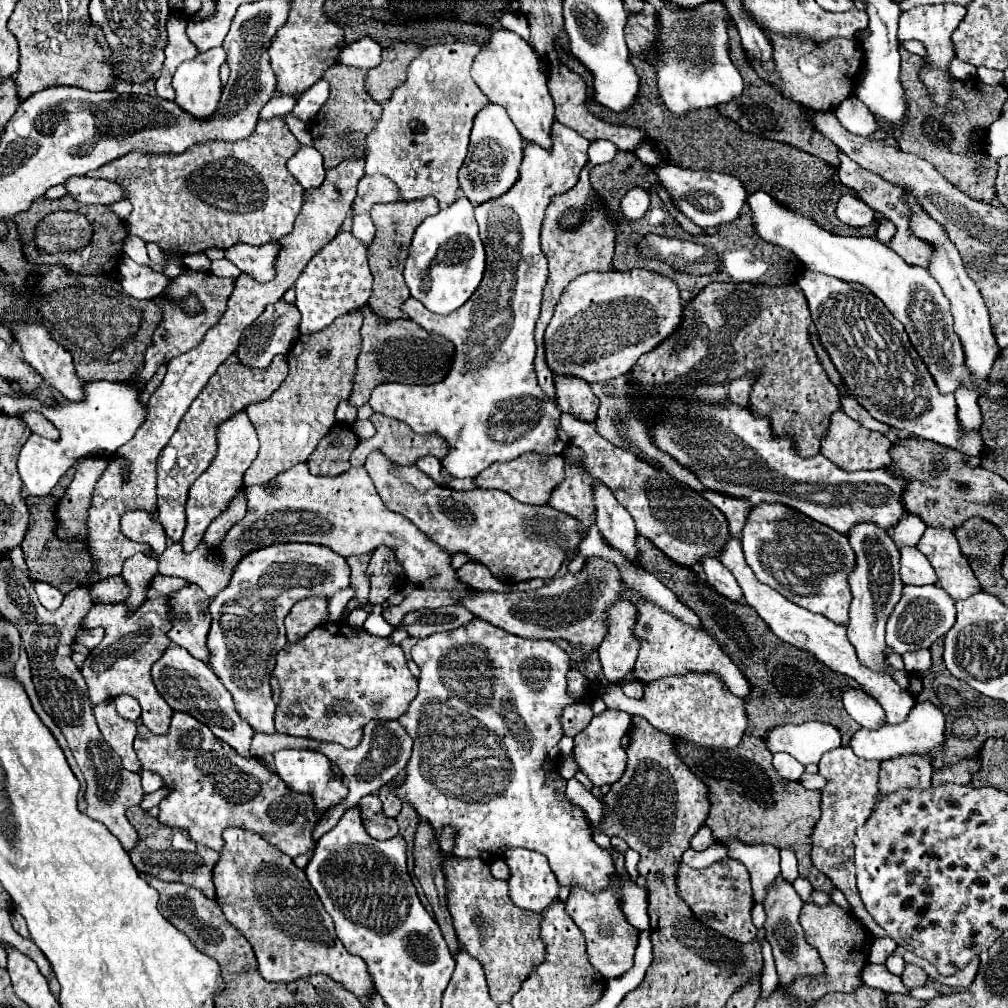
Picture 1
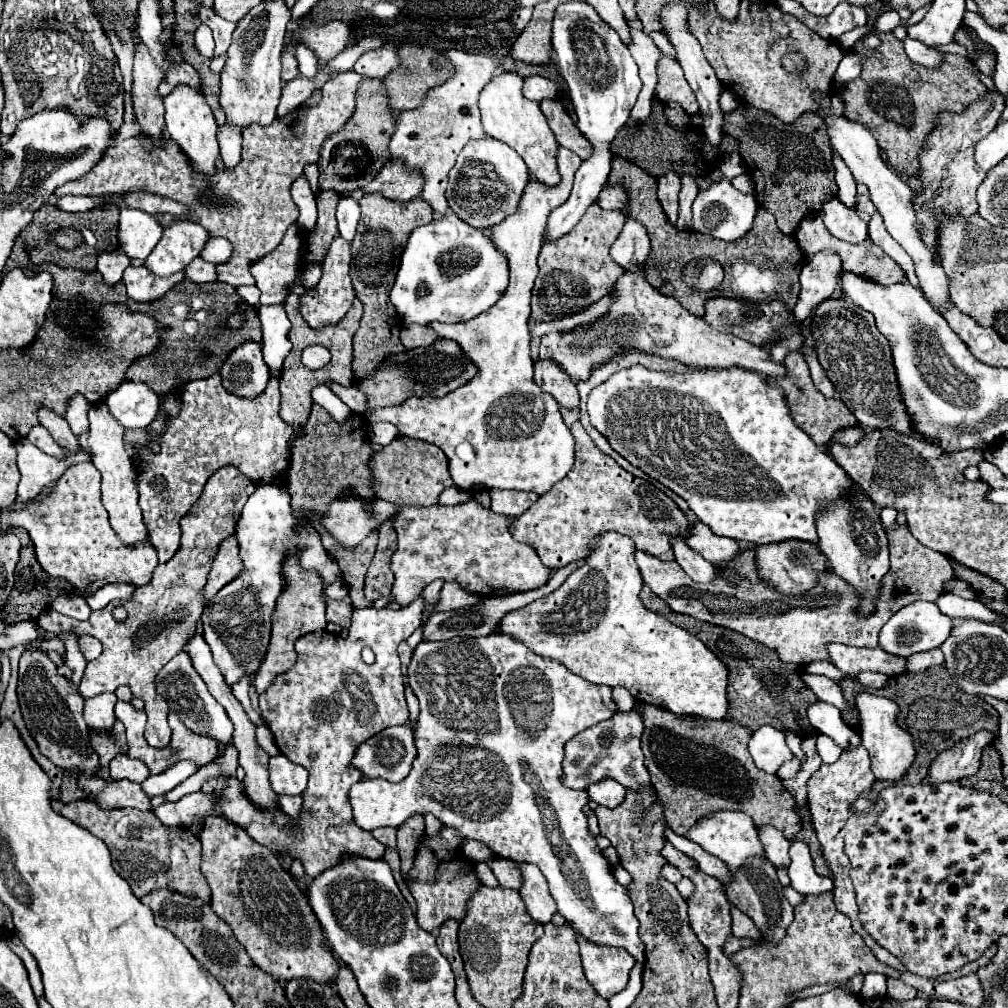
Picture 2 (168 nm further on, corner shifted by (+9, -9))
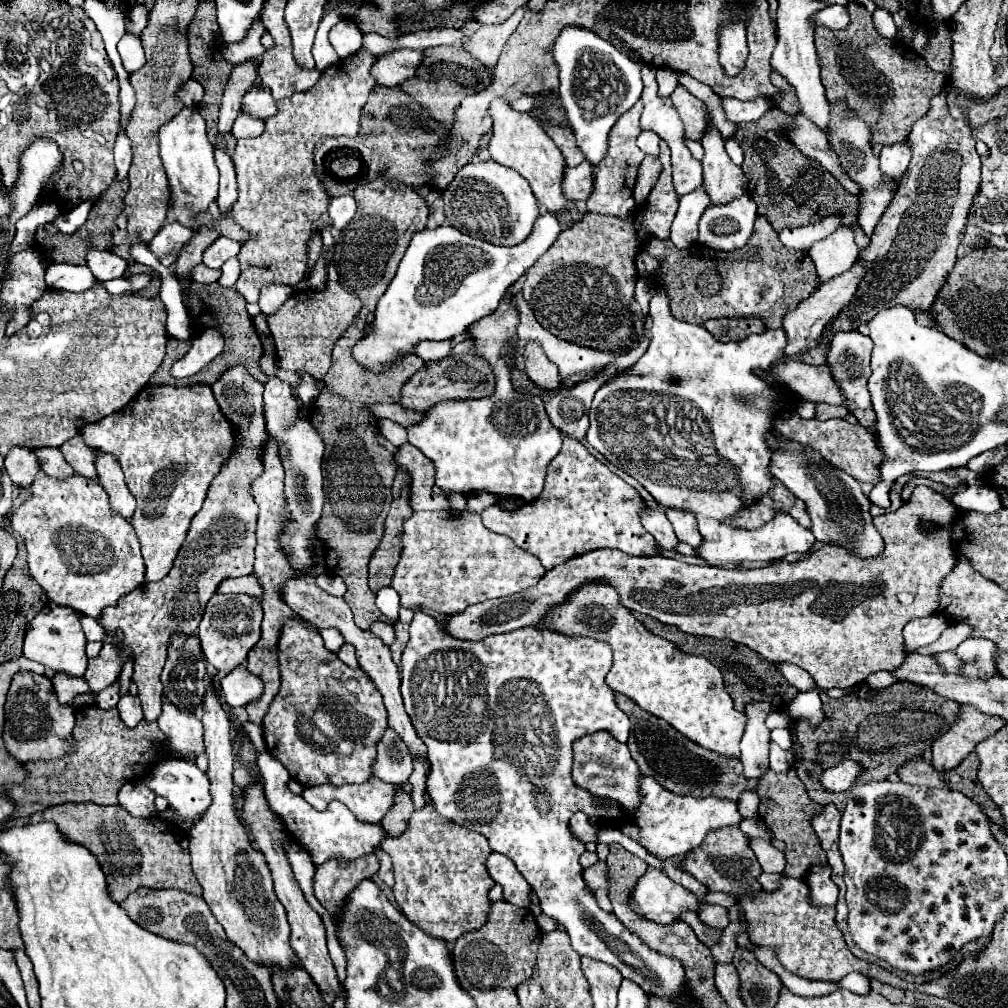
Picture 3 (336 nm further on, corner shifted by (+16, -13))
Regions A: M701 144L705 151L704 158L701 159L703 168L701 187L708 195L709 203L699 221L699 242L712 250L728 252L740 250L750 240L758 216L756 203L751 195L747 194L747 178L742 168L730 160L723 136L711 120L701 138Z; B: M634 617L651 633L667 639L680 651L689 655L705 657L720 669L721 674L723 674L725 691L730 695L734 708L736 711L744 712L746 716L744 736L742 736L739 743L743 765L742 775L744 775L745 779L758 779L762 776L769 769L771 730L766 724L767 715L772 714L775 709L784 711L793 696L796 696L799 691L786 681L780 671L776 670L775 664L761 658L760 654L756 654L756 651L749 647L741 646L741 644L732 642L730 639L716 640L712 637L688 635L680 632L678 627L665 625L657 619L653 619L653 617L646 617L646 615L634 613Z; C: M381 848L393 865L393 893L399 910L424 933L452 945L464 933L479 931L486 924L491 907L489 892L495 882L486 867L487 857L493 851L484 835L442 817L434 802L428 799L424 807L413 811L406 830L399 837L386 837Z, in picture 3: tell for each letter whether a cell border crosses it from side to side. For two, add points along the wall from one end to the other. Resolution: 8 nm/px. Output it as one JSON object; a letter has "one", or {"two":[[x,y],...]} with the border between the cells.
{"A":{"two":[[746,194],[741,194],[727,203],[710,205],[708,207]]},"B":{"two":[[776,708],[767,701],[755,700],[750,702],[743,711]]},"C":"one"}

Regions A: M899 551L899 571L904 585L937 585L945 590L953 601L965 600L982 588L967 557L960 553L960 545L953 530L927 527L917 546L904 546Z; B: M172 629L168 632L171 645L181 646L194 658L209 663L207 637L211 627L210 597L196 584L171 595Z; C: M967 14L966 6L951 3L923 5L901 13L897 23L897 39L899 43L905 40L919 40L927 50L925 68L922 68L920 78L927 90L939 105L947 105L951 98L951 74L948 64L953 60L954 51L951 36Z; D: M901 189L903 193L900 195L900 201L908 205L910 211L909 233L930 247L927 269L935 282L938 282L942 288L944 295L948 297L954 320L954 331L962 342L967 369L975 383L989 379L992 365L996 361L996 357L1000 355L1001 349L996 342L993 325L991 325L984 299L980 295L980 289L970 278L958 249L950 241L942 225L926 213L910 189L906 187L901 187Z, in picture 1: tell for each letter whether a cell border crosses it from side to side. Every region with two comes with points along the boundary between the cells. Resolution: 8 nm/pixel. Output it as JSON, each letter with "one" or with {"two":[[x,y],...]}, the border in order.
{"A":{"two":[[917,546],[917,549],[927,559],[935,572],[937,584]]},"B":"one","C":"one","D":"one"}

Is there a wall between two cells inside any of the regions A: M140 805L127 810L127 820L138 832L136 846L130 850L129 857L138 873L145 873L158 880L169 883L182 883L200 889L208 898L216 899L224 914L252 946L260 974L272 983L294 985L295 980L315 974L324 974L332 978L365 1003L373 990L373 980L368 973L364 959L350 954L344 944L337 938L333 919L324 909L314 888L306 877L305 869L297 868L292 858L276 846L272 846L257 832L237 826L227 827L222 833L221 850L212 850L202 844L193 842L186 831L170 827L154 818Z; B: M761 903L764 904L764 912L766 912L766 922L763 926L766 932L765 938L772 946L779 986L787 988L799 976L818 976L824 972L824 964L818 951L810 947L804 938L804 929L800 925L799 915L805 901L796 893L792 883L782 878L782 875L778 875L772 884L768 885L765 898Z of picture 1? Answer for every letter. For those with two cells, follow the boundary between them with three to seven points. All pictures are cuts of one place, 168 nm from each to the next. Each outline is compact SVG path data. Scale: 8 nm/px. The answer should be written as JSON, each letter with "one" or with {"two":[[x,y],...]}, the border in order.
{"A":{"two":[[219,851],[212,869],[215,898]]},"B":"one"}

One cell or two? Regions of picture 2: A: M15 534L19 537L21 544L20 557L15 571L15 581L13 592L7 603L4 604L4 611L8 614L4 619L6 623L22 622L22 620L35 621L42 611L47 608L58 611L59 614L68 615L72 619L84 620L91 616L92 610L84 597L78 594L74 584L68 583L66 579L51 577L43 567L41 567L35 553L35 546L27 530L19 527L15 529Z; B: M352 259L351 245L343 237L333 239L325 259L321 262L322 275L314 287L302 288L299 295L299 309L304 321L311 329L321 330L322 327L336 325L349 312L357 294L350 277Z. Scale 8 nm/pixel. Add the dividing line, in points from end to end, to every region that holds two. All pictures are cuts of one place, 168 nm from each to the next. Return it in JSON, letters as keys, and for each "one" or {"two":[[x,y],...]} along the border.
{"A":{"two":[[77,594],[58,596],[49,605],[50,607]]},"B":"one"}

